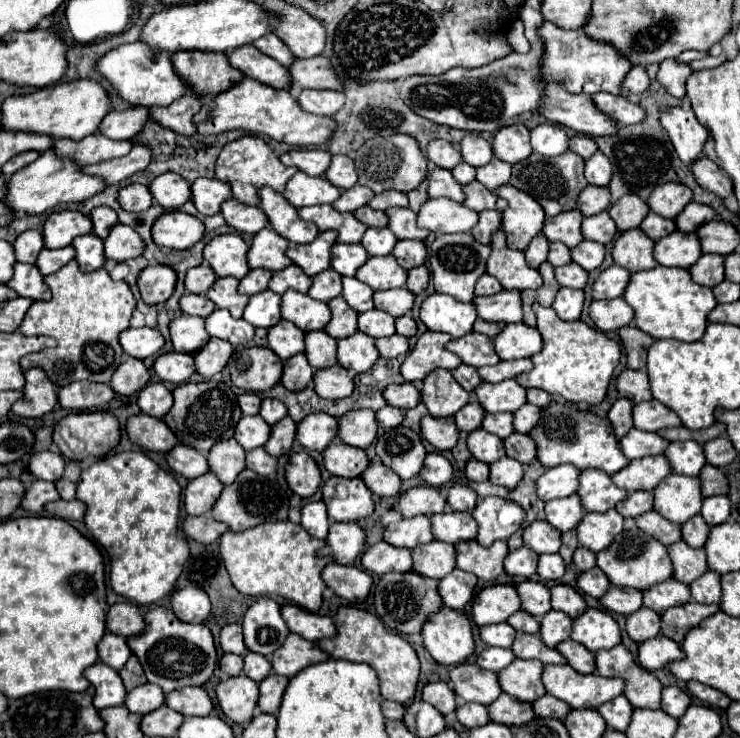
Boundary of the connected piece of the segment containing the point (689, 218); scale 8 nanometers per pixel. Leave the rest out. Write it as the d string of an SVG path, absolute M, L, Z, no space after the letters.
M689 202L689 206L685 206L685 210L675 218L675 224L677 224L677 230L681 232L695 232L701 224L707 224L715 216L717 214L711 206Z

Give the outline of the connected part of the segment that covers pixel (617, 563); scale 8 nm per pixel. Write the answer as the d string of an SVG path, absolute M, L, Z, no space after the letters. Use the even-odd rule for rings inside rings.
M639 528L625 530L625 542L615 540L609 548L601 550L597 554L597 566L605 570L605 574L609 574L611 584L623 586L623 588L637 588L637 590L645 590L673 576L673 564L671 564L667 548Z

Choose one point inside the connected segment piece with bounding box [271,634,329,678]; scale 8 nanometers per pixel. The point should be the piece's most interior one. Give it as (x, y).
(297, 653)

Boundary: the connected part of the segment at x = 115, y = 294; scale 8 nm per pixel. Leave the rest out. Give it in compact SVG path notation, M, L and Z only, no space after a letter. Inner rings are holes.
M75 260L57 274L47 276L45 282L51 288L53 298L49 302L33 302L29 314L25 314L25 322L19 326L19 332L25 336L51 336L57 340L57 346L21 358L21 368L43 368L49 374L49 380L59 388L77 380L109 382L123 356L119 332L129 328L135 308L135 298L129 284L113 280L105 268L81 272Z

